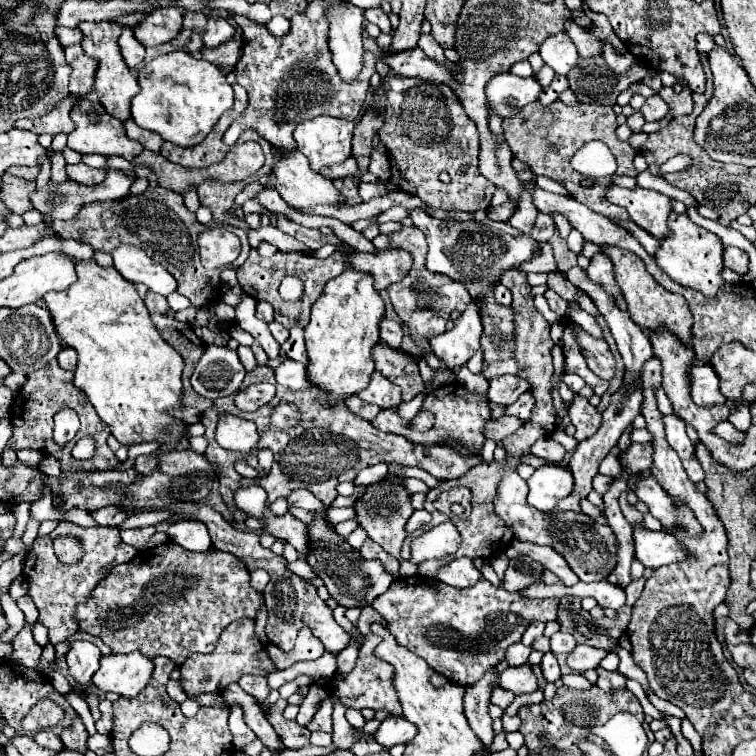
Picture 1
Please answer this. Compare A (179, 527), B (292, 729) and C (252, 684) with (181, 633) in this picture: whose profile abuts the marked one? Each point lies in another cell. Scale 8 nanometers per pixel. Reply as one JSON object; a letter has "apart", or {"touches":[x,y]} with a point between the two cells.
{"A":{"touches":[188,549]},"B":"apart","C":"apart"}

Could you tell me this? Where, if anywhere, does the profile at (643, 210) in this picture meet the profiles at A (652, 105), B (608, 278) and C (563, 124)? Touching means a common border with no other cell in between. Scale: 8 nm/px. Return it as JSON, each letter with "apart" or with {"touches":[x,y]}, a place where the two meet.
{"A":"apart","B":"apart","C":{"touches":[614,203]}}

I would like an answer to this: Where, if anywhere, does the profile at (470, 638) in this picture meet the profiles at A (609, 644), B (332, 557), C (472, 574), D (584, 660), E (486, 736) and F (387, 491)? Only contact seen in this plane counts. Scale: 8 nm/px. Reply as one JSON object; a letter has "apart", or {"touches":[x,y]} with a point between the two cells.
{"A":{"touches":[557,609]},"B":{"touches":[383,592]},"C":{"touches":[454,585]},"D":"apart","E":{"touches":[480,677]},"F":{"touches":[408,577]}}

